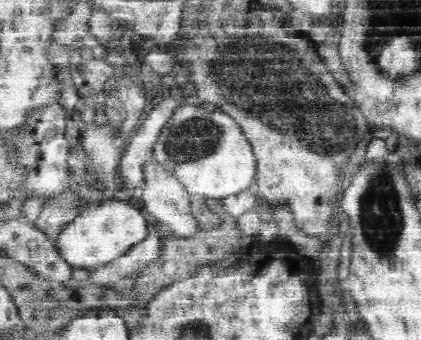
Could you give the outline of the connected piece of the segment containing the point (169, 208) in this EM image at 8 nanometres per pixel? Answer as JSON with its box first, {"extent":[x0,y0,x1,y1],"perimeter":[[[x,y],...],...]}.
{"extent":[140,158,203,238],"perimeter":[[[155,158],[151,159],[145,167],[142,196],[140,197],[143,209],[157,218],[164,228],[171,232],[171,235],[179,238],[198,237],[203,231],[199,230],[199,225],[195,215],[192,213],[191,199],[185,185],[173,174],[165,170],[158,164]]]}

